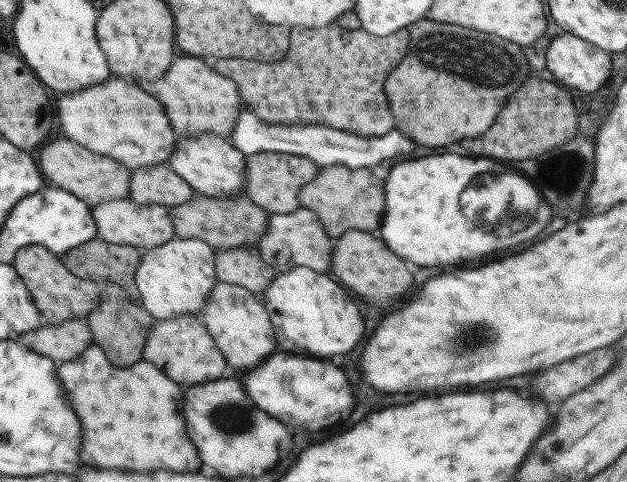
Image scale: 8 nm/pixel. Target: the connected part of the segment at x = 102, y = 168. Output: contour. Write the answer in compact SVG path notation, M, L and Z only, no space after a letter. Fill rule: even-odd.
M69 138L45 143L40 152L40 163L41 172L54 186L73 194L89 208L111 200L130 199L132 170L113 158L87 150Z

